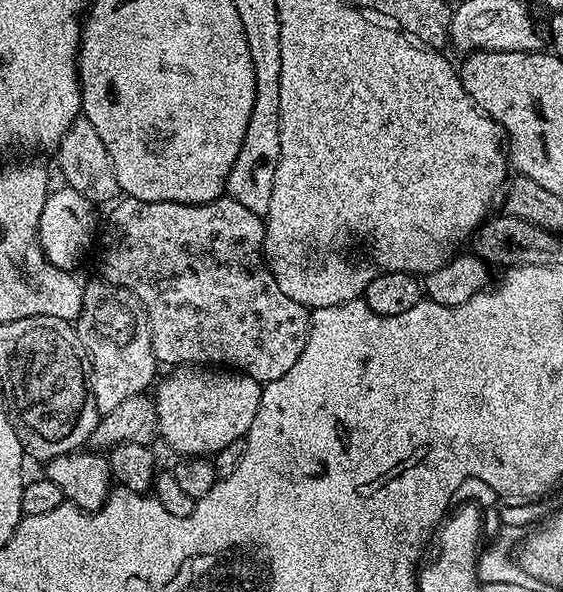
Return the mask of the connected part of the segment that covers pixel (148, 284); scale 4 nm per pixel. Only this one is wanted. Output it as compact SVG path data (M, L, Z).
M122 197L109 208L110 216L104 219L104 226L100 231L100 243L102 248L98 251L98 267L101 278L108 283L114 283L117 287L127 287L144 305L146 316L152 329L152 349L154 358L159 364L166 365L217 365L222 369L229 369L234 373L241 373L252 377L260 384L271 383L292 365L304 353L304 345L308 341L310 332L310 311L300 301L292 301L292 297L287 297L280 290L280 285L276 285L276 277L266 264L266 257L262 254L262 242L266 236L266 224L263 216L240 205L229 197L213 199L210 203L173 203L172 201L140 201L129 197Z

